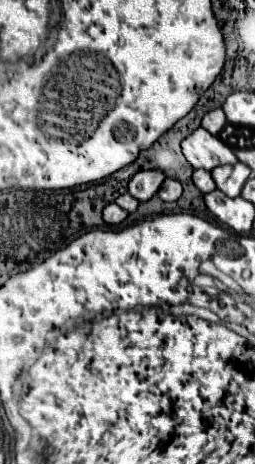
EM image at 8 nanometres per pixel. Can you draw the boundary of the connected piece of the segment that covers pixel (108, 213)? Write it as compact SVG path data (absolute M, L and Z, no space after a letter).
M108 204L104 208L104 222L108 222L108 224L120 224L122 220L126 220L126 216L128 216L128 212L124 208L120 208L118 204Z

